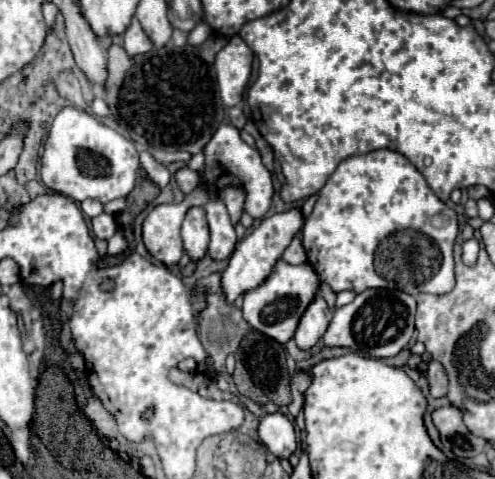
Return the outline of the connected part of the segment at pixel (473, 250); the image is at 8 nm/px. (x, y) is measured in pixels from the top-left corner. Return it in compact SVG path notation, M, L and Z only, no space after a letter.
M475 238L465 240L463 242L463 262L465 264L475 264L477 262L477 254L479 254L479 242Z

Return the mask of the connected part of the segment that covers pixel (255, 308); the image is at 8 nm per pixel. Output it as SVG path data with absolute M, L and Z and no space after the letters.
M277 260L271 276L259 288L253 288L251 292L245 294L243 302L243 316L245 320L259 332L275 338L279 344L285 344L287 340L293 338L295 328L311 304L311 300L319 294L319 274L311 268L311 264L287 264L285 260Z

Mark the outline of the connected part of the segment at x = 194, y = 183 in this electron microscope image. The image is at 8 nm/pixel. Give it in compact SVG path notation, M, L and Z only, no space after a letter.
M189 168L179 170L179 172L175 174L175 180L177 180L179 188L181 188L185 194L189 194L189 192L193 192L197 186L201 186L201 174L199 174L199 172L193 172L193 170L189 170Z

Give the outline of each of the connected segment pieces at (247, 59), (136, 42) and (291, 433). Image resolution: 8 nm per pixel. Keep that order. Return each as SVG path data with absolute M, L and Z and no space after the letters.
M233 36L229 44L215 56L217 84L223 106L237 106L243 100L243 92L251 78L251 48L239 38Z
M133 18L133 20L131 20L131 24L127 26L127 30L125 30L123 38L125 38L123 48L127 50L127 54L129 54L129 56L137 56L137 54L149 52L149 50L153 48L153 44L151 44L149 36L143 32L141 24L139 24L135 18Z
M281 412L267 414L259 424L259 438L265 448L277 458L289 458L297 450L297 436L293 422Z

